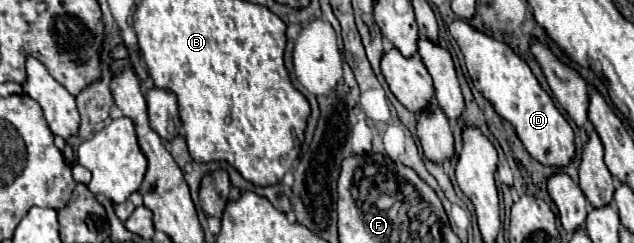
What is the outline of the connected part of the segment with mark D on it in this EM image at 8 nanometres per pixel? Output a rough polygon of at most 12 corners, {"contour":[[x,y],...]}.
{"contour":[[454,20],[472,84],[530,156],[566,166],[574,132],[528,64]]}

